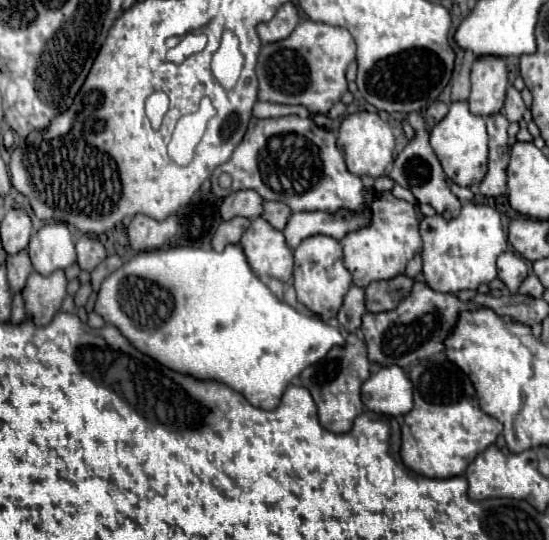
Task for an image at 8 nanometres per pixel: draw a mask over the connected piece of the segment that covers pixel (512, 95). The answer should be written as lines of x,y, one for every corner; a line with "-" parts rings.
510,85
508,91
506,91
506,101
504,101
502,113
506,115
508,121
520,121
522,115
524,115
524,111
526,111
526,105
524,105
524,101
522,101
520,91

